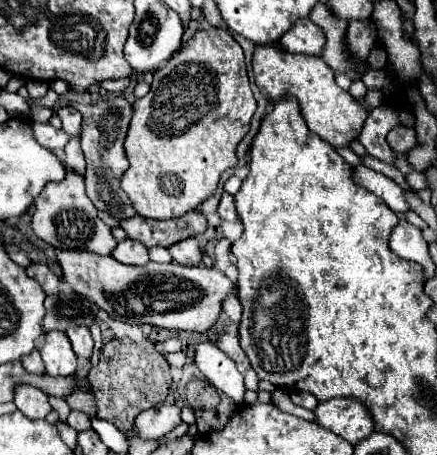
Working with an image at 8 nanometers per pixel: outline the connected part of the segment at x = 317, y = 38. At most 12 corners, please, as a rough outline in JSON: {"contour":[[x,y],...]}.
{"contour":[[310,18],[298,22],[280,40],[290,54],[322,56],[324,30]]}

